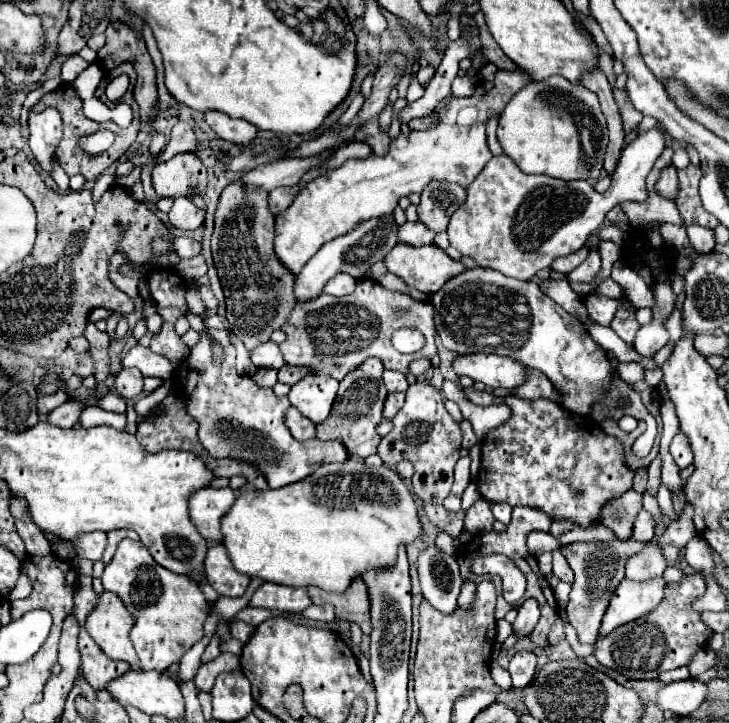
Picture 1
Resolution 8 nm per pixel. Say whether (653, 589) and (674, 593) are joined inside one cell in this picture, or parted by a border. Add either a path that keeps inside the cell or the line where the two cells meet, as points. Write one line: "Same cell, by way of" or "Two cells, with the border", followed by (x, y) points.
Two cells, with the border (600, 636), (607, 636), (617, 627), (648, 615), (663, 599), (667, 583)

